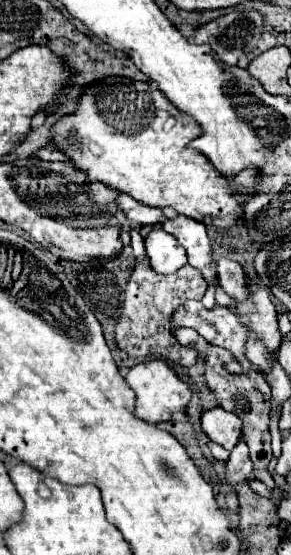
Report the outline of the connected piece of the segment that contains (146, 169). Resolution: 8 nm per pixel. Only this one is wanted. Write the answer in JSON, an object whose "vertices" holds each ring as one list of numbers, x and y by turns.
{"vertices":[[106,79,104,83,96,83,86,87,76,113,62,117,54,129,54,141,56,149,66,153,70,161,88,173,88,179,100,181,108,187,114,187,122,193,128,193,136,201,150,205,150,207,172,207,180,215,186,215,190,219,196,219,204,225,214,225,220,229,228,229,236,225,236,221,244,215,242,207,244,203,254,195,256,191,256,177,262,175,260,169,248,167,232,177,232,183,228,183,226,175,220,175,216,167,210,165,210,161,196,149,190,149,188,143,200,135,200,125,190,117,180,113,168,99,162,95,162,91,156,89,154,83,140,83,130,79]]}

